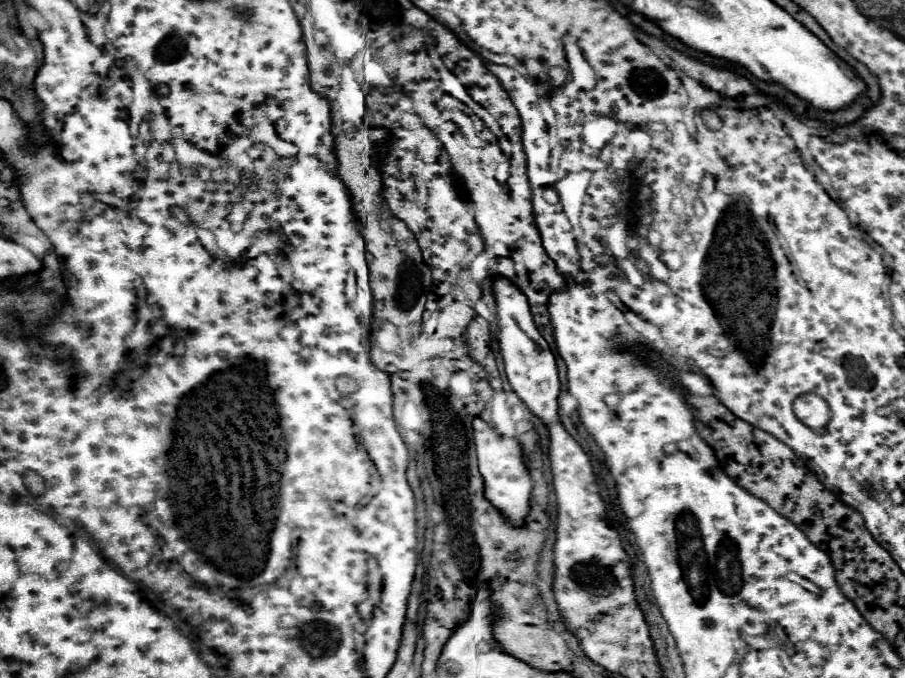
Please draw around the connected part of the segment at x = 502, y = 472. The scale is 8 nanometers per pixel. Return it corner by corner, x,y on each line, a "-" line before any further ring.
481,417
473,419
473,431
475,431
475,447
477,447
477,459
479,459
479,473
485,483
485,499
499,511
499,515
511,527
523,527
527,521
527,515
531,511
533,485
529,479
527,465
523,461
521,443
513,437
499,435

